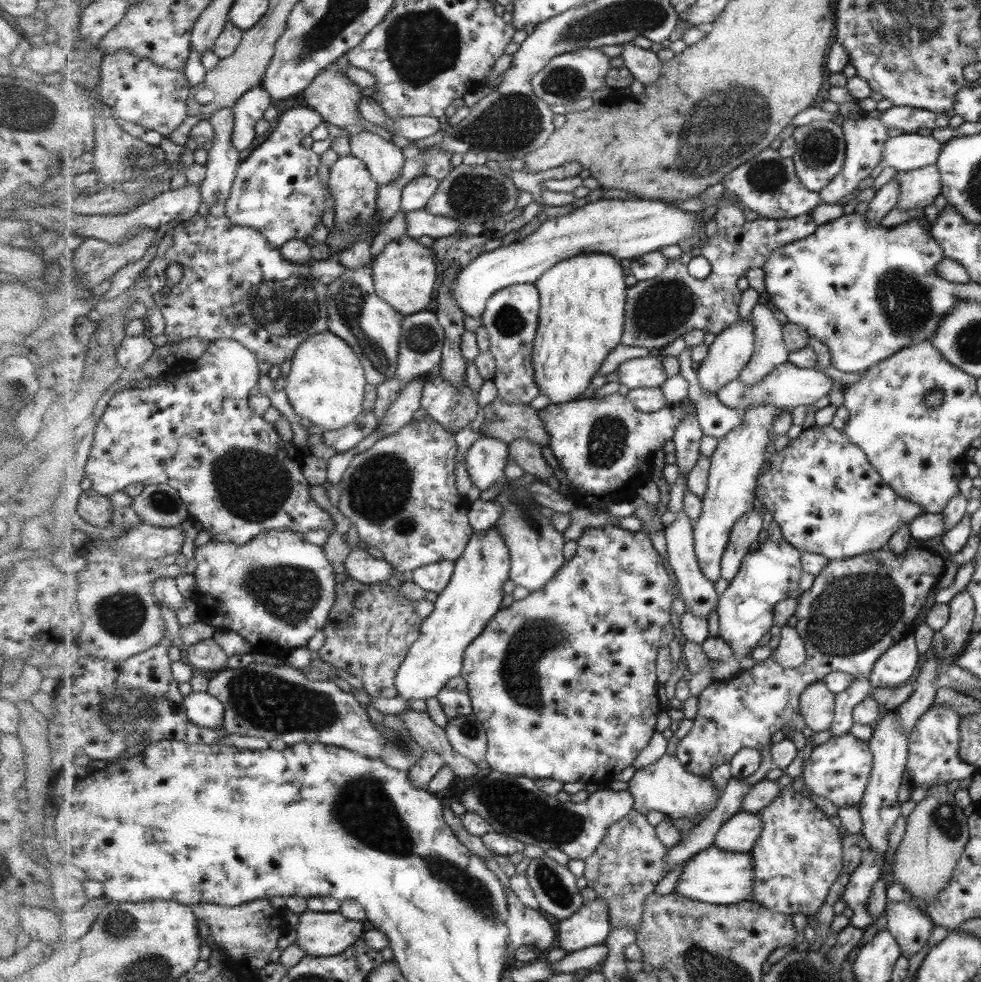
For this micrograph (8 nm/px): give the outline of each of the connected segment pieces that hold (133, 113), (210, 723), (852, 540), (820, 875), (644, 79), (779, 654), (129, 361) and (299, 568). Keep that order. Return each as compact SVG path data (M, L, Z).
M125 50L105 54L101 68L101 100L111 108L116 118L157 131L167 139L187 120L192 84L185 70L157 66L147 58Z
M191 691L184 697L184 707L195 724L211 730L224 728L224 704L208 691Z
M814 424L803 430L796 439L789 440L784 449L774 452L766 464L766 471L758 477L756 494L774 521L781 526L786 542L802 553L821 554L829 561L854 558L884 549L901 526L923 514L921 507L895 494L870 465L866 452L832 424L822 427Z
M789 787L783 790L775 802L761 810L759 816L764 820L765 828L751 852L754 856L756 874L752 900L783 914L792 915L800 912L805 917L816 916L825 904L834 882L844 872L842 851L844 837L839 832L839 827L831 824L829 816L818 808L813 800L794 792Z
M633 42L623 43L621 57L624 66L631 72L633 78L645 85L651 85L661 79L663 75L663 62L651 50L644 50L635 46Z
M786 624L781 629L777 630L777 632L781 636L780 644L773 652L771 657L777 664L781 665L785 669L799 668L807 661L808 658L806 645L802 636L800 635L800 632L796 629L796 627L791 627Z
M148 334L126 337L118 350L118 361L125 368L123 377L133 376L133 372L141 370L141 366L154 355L155 344Z
M271 531L259 535L245 545L212 541L197 547L195 556L198 562L195 578L196 590L199 593L196 601L199 612L207 612L209 622L206 623L214 626L215 630L238 632L246 637L255 652L283 655L297 648L307 647L309 640L327 624L335 606L339 586L335 580L335 570L325 558L322 546L309 544L302 538L302 534L293 531Z

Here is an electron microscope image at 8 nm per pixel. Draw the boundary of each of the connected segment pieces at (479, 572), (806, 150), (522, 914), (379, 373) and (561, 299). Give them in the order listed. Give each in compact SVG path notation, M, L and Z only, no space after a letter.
M498 526L489 528L487 533L473 534L465 553L455 561L456 568L447 589L438 595L434 602L434 610L422 622L419 640L411 646L409 655L398 670L396 686L398 695L404 700L429 700L439 696L447 683L457 676L462 676L462 668L467 648L485 630L487 624L502 609L501 600L505 598L503 586L510 580L511 555L509 547L499 533Z
M818 120L796 127L792 134L797 143L793 156L800 181L807 190L821 192L843 170L846 160L846 134L840 120Z
M511 887L506 888L509 900L510 917L507 926L510 928L508 945L511 953L519 946L531 945L540 951L551 948L558 940L551 922L539 911L527 908Z
M374 260L363 268L348 268L344 276L329 285L327 310L330 331L350 343L366 370L368 384L378 387L398 373L405 315L376 293L373 264Z
M587 253L559 262L547 270L536 282L541 297L540 325L536 334L533 366L535 382L540 394L547 396L550 404L579 400L591 386L601 370L607 354L622 344L626 333L627 289L625 270L619 258L610 254Z

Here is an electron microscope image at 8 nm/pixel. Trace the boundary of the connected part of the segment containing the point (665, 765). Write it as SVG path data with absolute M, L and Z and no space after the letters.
M683 718L677 731L667 740L667 751L662 757L657 762L637 770L628 782L629 792L636 800L634 809L637 812L649 814L651 810L657 810L670 818L692 818L695 827L718 805L724 790L719 790L715 782L707 776L688 771L677 755L680 742L692 732L693 727L694 719Z

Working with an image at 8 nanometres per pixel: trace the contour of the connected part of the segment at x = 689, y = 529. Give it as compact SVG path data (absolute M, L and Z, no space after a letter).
M685 508L676 514L675 520L672 524L666 526L666 536L668 540L668 563L671 566L671 571L678 580L680 594L684 601L685 612L696 614L699 618L709 620L709 614L713 610L717 610L721 598L715 592L715 582L706 578L699 566L698 556L696 554L696 540L694 536L694 524L685 513Z

